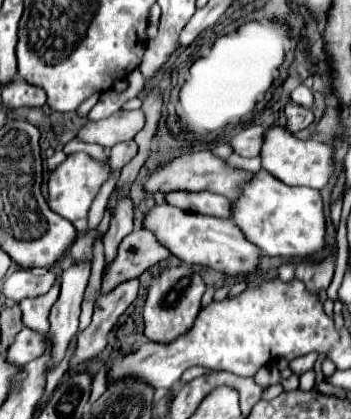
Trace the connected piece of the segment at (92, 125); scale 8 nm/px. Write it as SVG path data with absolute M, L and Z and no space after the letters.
M120 110L110 118L104 118L100 122L88 122L78 138L84 142L96 142L104 148L112 148L118 142L132 140L142 128L144 128L144 112L140 110Z

